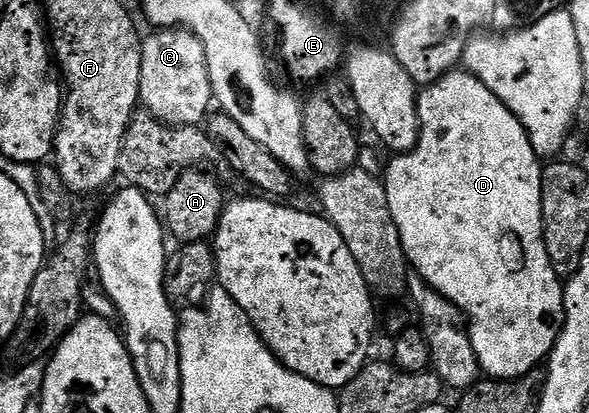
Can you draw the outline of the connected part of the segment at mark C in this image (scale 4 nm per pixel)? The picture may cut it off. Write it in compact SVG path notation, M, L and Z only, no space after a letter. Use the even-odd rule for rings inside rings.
M157 28L152 33L141 44L140 103L167 126L201 126L215 99L207 52L199 36L180 28Z

